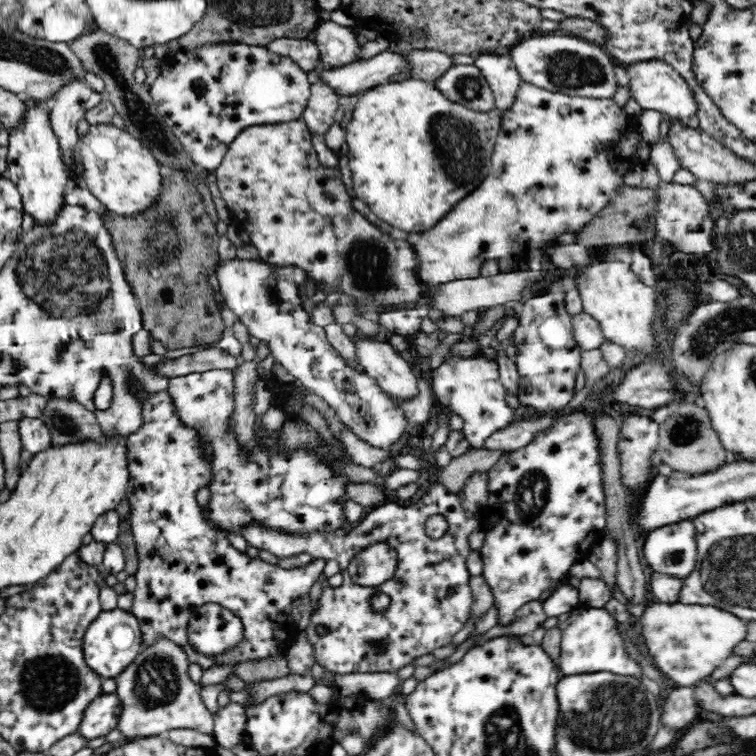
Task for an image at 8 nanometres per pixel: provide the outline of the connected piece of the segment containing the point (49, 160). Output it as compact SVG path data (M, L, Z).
M28 99L24 102L26 113L9 132L7 169L4 179L9 179L20 192L25 212L31 214L38 223L47 223L57 217L63 207L64 190L76 188L68 179L58 137L51 128L50 109L45 101Z

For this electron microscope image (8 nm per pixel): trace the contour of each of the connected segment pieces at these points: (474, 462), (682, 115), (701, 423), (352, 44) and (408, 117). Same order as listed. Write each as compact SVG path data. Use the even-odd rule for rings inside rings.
M486 448L467 450L464 454L451 458L449 464L442 468L436 481L440 481L452 492L457 493L466 477L476 470L488 471L503 455L501 450Z
M660 59L638 61L628 63L625 69L631 98L634 98L643 110L657 110L670 115L670 118L680 120L688 120L692 114L695 114L696 101L688 83L667 62Z
M682 402L672 406L668 417L659 426L658 450L663 464L680 475L701 475L715 471L729 458L728 452L710 426L708 411L694 403Z
M320 21L315 28L314 39L321 54L322 64L326 67L337 67L358 59L364 43L358 39L358 33L352 28L333 22Z
M403 76L401 78L391 79L388 83L375 86L370 90L365 91L358 96L358 104L356 104L356 110L354 110L354 116L352 116L352 122L346 126L346 146L348 146L348 166L350 166L350 172L348 175L349 188L368 204L368 208L384 222L388 222L390 226L400 228L400 230L406 230L409 233L422 233L434 228L456 204L462 199L468 197L470 192L474 188L479 188L478 184L486 178L488 174L488 166L490 166L490 160L492 158L492 152L494 150L494 142L500 131L502 122L502 112L495 106L487 111L477 111L460 103L452 102L448 100L435 86L433 82L420 80L411 76Z

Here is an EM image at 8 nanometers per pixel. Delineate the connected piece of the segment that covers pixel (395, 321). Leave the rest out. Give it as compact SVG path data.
M424 298L420 302L420 306L410 310L404 308L396 308L396 310L388 310L384 314L380 314L380 326L384 328L386 333L399 334L405 338L414 338L418 332L422 331L422 319L428 314L429 300Z

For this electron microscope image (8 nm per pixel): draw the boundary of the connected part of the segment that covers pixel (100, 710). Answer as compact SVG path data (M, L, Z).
M101 692L83 712L78 734L85 740L106 736L116 728L121 706L115 693Z

